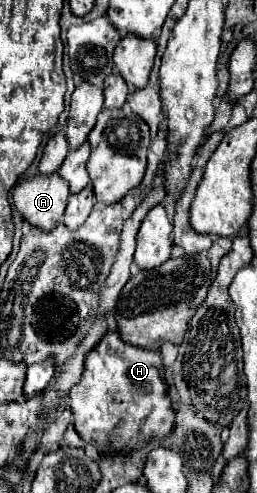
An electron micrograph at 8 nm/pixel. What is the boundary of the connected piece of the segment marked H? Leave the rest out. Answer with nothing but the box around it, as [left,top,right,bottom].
[70,332,174,452]

